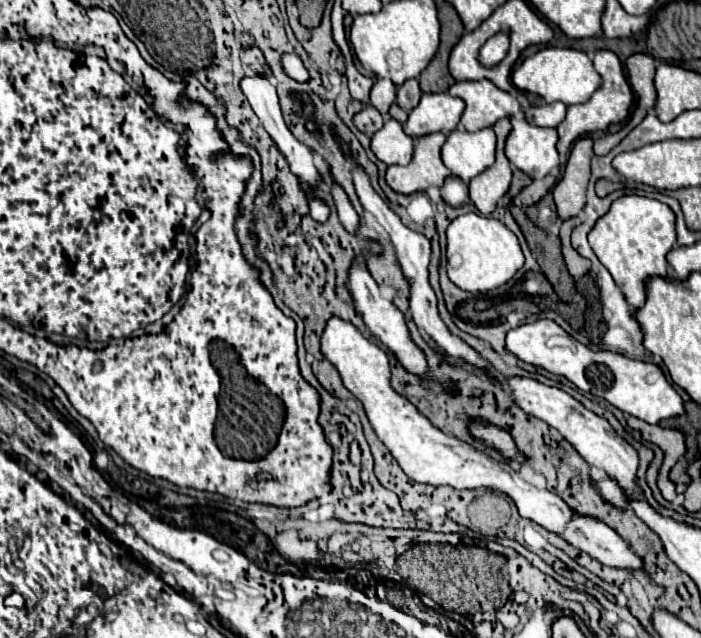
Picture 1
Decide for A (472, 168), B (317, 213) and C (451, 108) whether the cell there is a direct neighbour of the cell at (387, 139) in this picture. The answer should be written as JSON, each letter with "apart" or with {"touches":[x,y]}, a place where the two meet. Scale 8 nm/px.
{"A":"apart","B":"apart","C":{"touches":[405,132]}}

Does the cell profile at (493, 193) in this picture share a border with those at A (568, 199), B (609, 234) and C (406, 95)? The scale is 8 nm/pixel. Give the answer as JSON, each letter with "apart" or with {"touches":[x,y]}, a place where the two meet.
{"A":"apart","B":"apart","C":"apart"}

